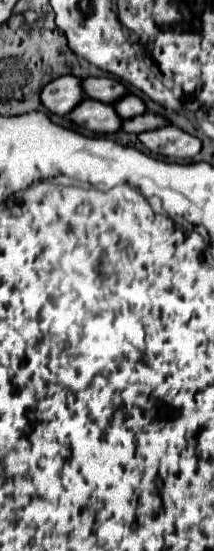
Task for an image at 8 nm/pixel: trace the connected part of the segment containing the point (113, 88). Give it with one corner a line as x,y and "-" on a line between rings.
86,78
84,94
92,100
114,104
118,98
124,98
124,94
128,94
128,90
116,78

